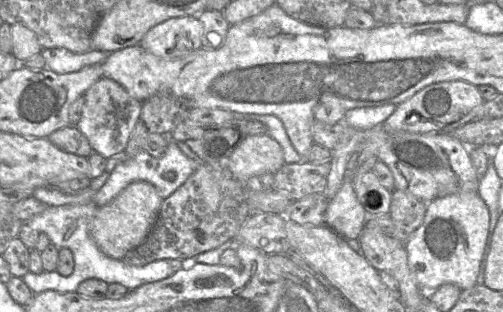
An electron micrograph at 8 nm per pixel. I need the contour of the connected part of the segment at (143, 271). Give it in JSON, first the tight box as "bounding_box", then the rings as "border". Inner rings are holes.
{"bounding_box":[22,203,172,294],"border":[[[94,203],[50,206],[40,214],[24,221],[39,233],[45,233],[50,242],[58,249],[68,248],[74,256],[74,271],[67,277],[60,275],[57,271],[43,271],[40,274],[34,274],[30,271],[26,273],[22,279],[34,294],[46,290],[60,293],[76,292],[80,283],[87,279],[100,279],[107,284],[120,283],[129,290],[134,290],[144,284],[157,282],[172,275],[169,259],[155,260],[145,266],[132,266],[122,259],[113,259],[105,255],[90,236],[90,223],[98,208]]]}

